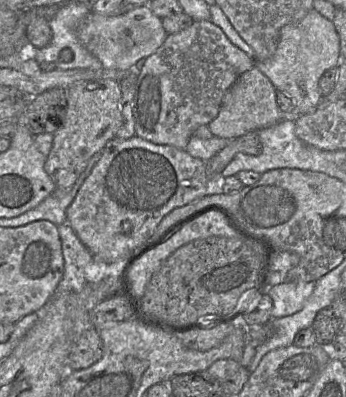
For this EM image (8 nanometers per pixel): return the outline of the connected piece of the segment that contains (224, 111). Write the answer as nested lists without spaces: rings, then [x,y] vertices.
[[[256,66],[241,74],[226,92],[218,115],[208,124],[213,136],[233,140],[272,126],[286,117],[276,98],[277,89]]]

